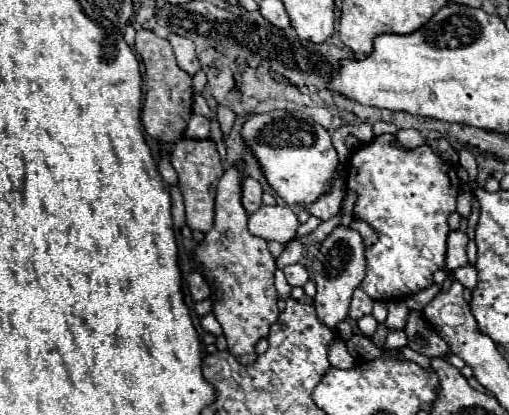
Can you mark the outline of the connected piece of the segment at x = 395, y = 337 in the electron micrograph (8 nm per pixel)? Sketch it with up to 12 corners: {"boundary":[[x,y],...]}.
{"boundary":[[389,331],[385,349],[401,349],[407,345],[403,331]]}

